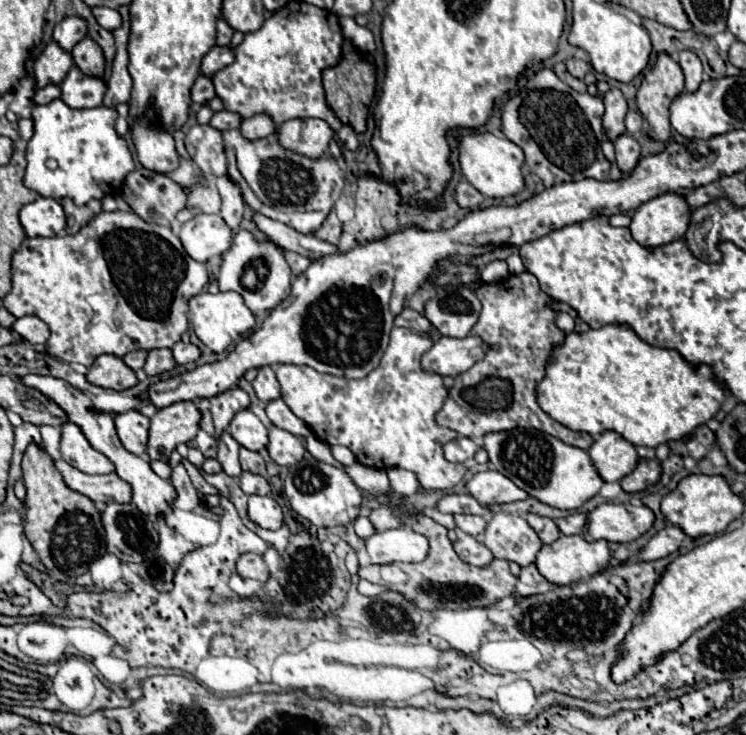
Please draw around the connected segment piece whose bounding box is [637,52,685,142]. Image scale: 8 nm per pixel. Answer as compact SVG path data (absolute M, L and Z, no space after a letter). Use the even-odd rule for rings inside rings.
M659 52L655 66L643 76L637 92L637 108L651 126L651 138L669 140L669 104L685 90L683 70L669 54Z

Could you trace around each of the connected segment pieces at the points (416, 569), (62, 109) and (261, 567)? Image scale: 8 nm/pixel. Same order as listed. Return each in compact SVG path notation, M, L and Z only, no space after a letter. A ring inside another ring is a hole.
M379 506L377 510L371 512L369 518L375 524L377 532L389 530L389 528L395 528L395 526L401 528L401 526L409 524L415 532L421 532L423 536L427 536L431 550L429 550L429 556L425 558L425 562L419 562L419 564L359 568L359 578L365 578L369 582L387 586L389 590L401 592L403 596L409 596L409 600L415 600L415 604L423 610L435 610L435 606L439 602L449 610L463 610L463 608L469 608L469 606L485 608L491 602L503 600L505 596L513 596L513 584L515 584L517 578L509 572L509 566L505 564L505 560L493 560L493 564L489 568L475 568L471 564L465 564L453 552L453 546L447 538L447 528L433 522L431 518L427 518L419 512L413 512L411 516L401 516L391 506Z
M61 98L51 100L45 106L35 104L33 106L33 136L27 142L27 170L25 170L25 186L35 190L41 196L49 196L55 200L61 200L69 196L75 204L87 204L89 200L97 198L101 200L107 194L119 194L121 186L125 182L125 176L135 170L131 152L127 148L127 142L115 132L115 118L117 110L107 106L97 108L69 108ZM47 158L57 160L57 168L49 170L45 166Z
M257 554L241 556L237 560L237 572L241 578L251 578L251 580L259 580L259 582L267 582L267 578L269 578L267 564Z

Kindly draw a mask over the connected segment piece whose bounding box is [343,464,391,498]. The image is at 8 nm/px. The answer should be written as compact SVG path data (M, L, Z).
M353 464L351 466L343 466L349 476L353 478L353 482L369 492L371 496L385 496L385 498L391 498L391 486L389 486L389 480L387 480L387 472L385 470L377 470L377 468L367 468L363 464Z

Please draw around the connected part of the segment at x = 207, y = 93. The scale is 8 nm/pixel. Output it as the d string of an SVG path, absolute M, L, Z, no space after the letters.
M201 74L201 76L195 80L193 88L191 88L191 100L195 103L207 104L211 98L215 98L213 82L211 82L209 76Z

